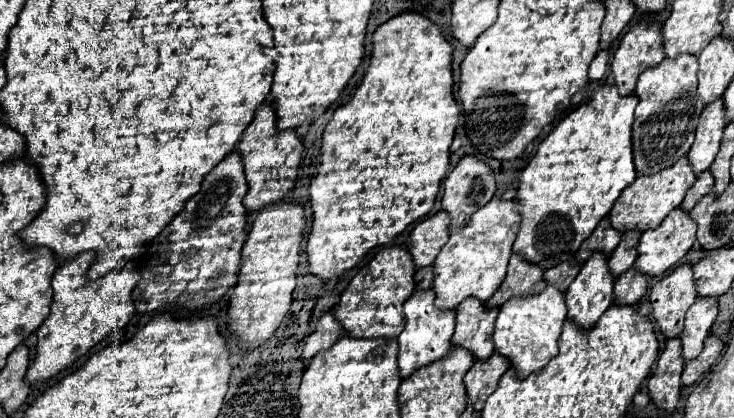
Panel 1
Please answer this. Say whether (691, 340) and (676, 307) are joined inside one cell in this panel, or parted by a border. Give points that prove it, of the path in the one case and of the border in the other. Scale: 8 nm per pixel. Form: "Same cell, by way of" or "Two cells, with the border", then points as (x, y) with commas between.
Two cells, with the border (680, 337), (682, 335), (682, 332), (684, 331), (686, 312), (690, 309), (690, 306), (694, 304), (696, 298), (699, 297)

